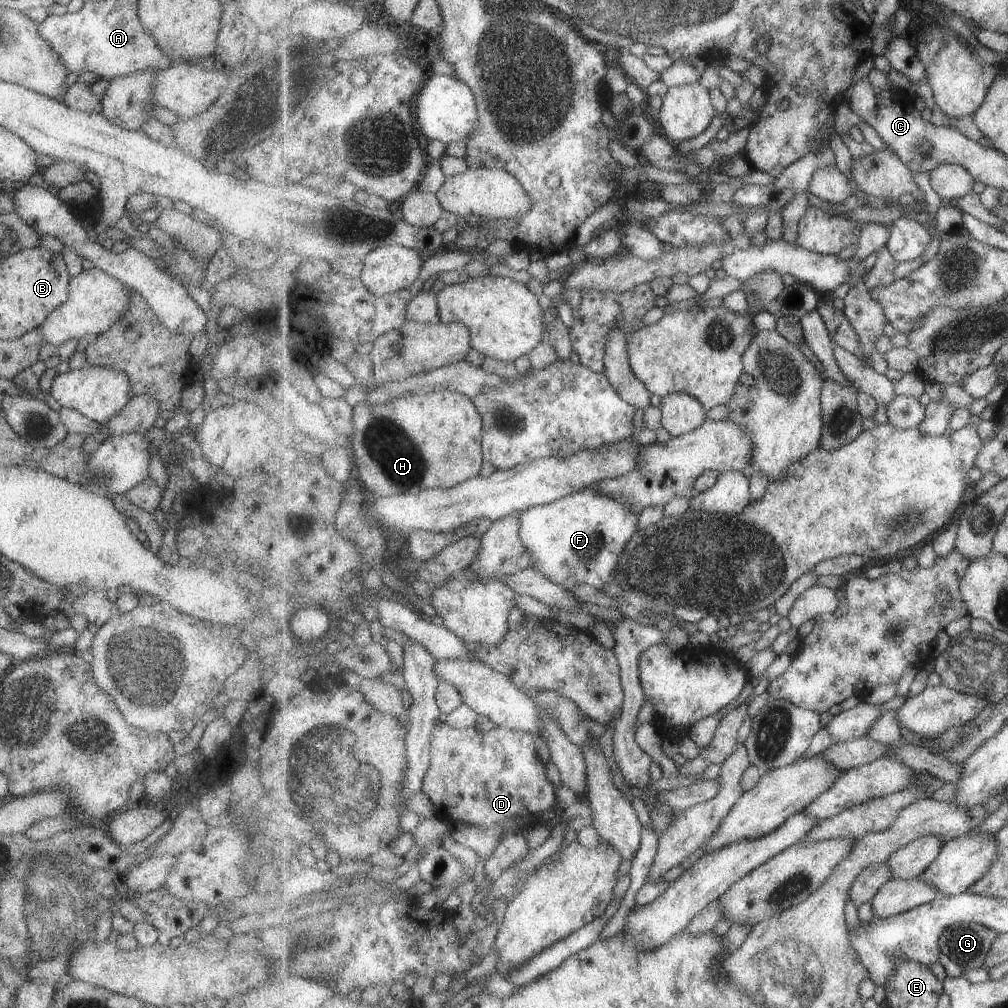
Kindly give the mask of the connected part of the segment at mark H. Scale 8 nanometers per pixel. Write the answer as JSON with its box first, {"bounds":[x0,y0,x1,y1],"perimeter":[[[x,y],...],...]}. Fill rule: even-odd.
{"bounds":[351,391,484,497],"perimeter":[[[431,391],[429,394],[405,393],[372,407],[361,401],[354,406],[354,435],[351,445],[356,458],[358,479],[370,494],[394,497],[427,489],[450,489],[481,472],[484,454],[484,420],[471,398],[457,391]]]}

